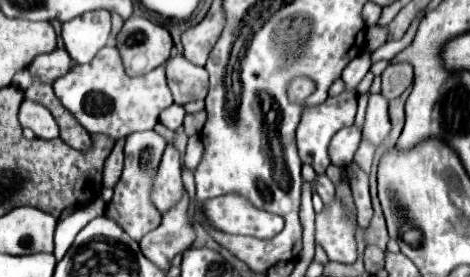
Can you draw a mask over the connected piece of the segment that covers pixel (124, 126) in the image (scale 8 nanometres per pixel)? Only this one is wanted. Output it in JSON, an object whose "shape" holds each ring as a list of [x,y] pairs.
{"shape":[[[104,46],[92,64],[74,66],[68,76],[62,76],[54,82],[54,92],[64,108],[68,108],[90,134],[104,134],[114,140],[126,138],[138,130],[152,130],[158,124],[160,112],[174,102],[166,84],[164,66],[132,78],[126,74],[116,46]]]}

